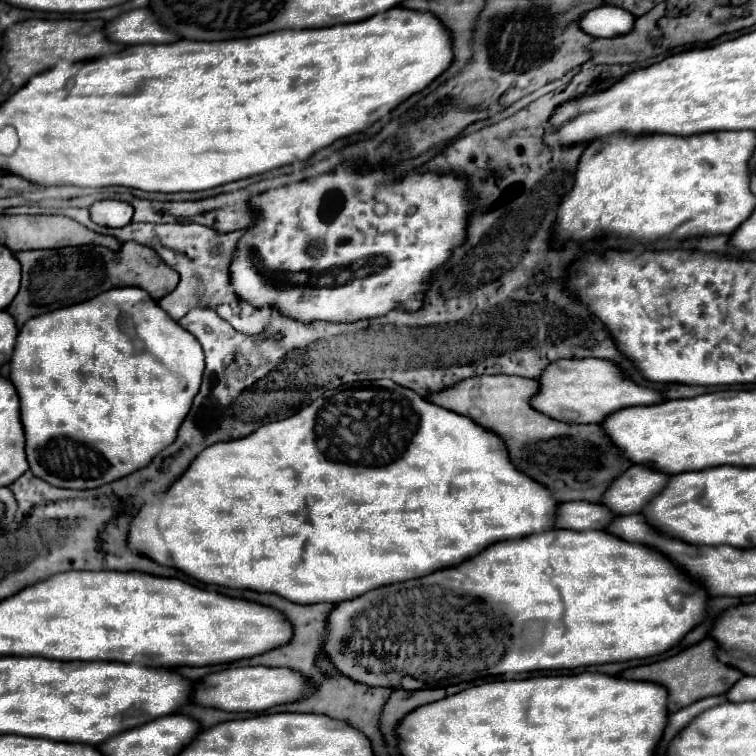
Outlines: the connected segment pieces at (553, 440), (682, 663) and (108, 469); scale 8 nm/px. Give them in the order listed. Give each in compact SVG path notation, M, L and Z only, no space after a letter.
M473 376L425 400L461 416L469 416L481 428L497 434L505 442L509 460L515 468L543 484L559 502L599 502L605 488L629 468L629 462L611 446L599 424L567 424L533 410L529 398L537 394L537 390L537 380L521 376Z
M707 638L701 640L685 650L681 650L675 656L669 656L665 660L653 662L653 664L643 664L643 666L635 666L635 668L627 668L625 672L621 672L621 678L627 680L643 680L643 682L655 682L663 688L667 688L669 692L669 700L667 700L667 708L669 712L681 710L701 698L707 696L719 696L719 692L727 692L743 674L731 666L721 664L715 656L713 656L713 648L715 648L715 640Z
M113 288L87 302L59 308L27 320L27 324L21 328L17 336L17 346L11 358L11 382L15 384L21 400L21 414L23 414L21 418L27 438L27 460L31 472L53 486L85 490L85 488L99 488L139 468L145 468L163 448L167 448L167 444L175 440L177 430L189 412L193 398L199 392L203 368L205 368L203 348L195 340L195 336L189 334L185 328L181 328L175 320L171 320L171 316L167 316L167 312L163 312L163 308L159 308L159 304L141 288Z

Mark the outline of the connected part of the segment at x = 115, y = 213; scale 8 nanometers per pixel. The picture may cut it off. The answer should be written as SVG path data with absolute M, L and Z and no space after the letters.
M101 200L95 202L89 208L91 220L99 226L109 226L109 228L121 228L131 222L133 218L133 208L127 202L117 202L117 200Z

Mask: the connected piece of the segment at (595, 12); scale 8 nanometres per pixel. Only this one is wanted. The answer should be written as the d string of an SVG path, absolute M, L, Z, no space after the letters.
M617 6L593 8L591 12L583 12L583 20L579 26L593 38L615 38L633 28L635 16Z

